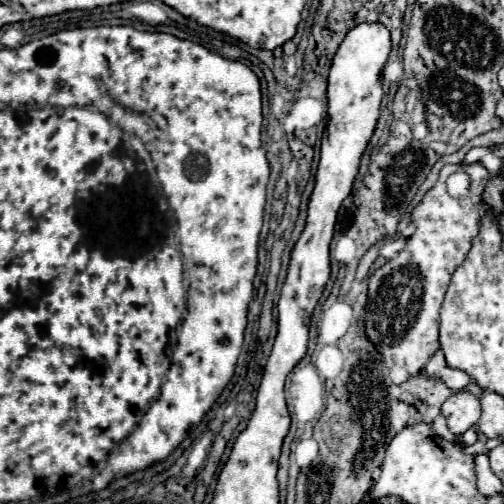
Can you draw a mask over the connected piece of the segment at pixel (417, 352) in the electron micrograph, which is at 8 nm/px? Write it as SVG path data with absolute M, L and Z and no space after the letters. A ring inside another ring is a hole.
M480 163L444 165L434 187L410 211L414 233L408 237L406 247L368 277L368 303L362 321L366 337L384 357L394 385L424 371L440 347L438 327L444 293L452 273L466 259L472 239L480 231L482 217L490 213L490 205L482 197L488 181L490 173ZM454 171L466 171L470 175L470 195L466 199L454 199L446 191L446 177Z

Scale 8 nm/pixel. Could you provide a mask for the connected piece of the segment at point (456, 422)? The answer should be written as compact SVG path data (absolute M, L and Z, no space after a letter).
M458 391L442 405L442 415L446 417L448 429L454 435L462 435L480 419L480 401L472 393Z

